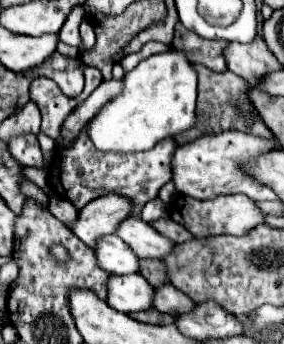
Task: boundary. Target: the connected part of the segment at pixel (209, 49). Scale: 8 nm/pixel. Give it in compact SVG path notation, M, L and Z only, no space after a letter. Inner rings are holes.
M182 23L176 25L176 33L174 33L174 49L186 51L188 59L192 63L200 63L210 67L212 71L226 71L226 59L224 59L224 49L226 49L228 41L208 41L198 37L196 33L190 33Z

